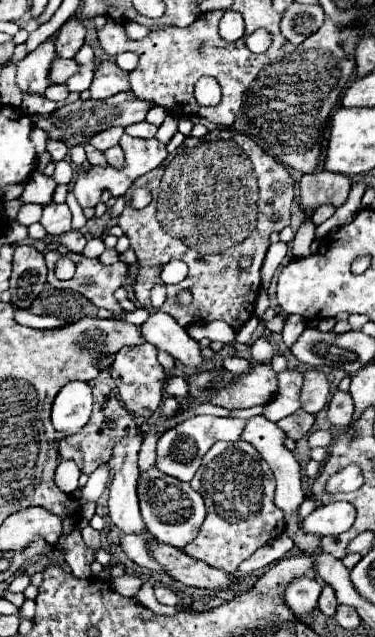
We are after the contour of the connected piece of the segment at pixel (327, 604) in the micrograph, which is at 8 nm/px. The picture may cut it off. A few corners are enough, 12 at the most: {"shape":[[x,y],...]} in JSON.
{"shape":[[324,584],[320,600],[320,612],[334,616],[336,594],[330,584]]}

